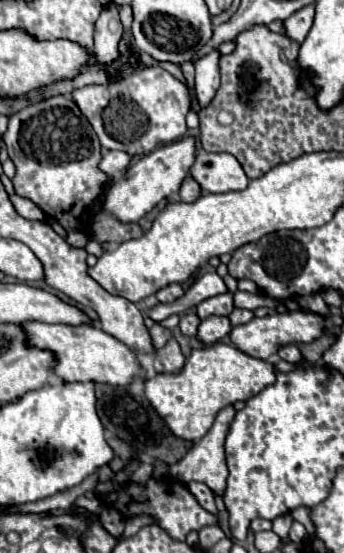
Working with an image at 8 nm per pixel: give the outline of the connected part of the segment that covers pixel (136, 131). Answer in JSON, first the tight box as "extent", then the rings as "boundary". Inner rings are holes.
{"extent":[70,66,190,156],"boundary":[[[160,66],[134,72],[116,84],[84,86],[80,90],[74,90],[70,98],[88,118],[88,122],[92,124],[92,128],[100,138],[102,148],[106,150],[124,150],[130,156],[144,156],[156,150],[158,146],[180,140],[188,130],[184,120],[190,110],[188,90],[182,82],[178,82],[172,74],[168,74]],[[106,108],[108,108],[108,118],[106,118]]]}

